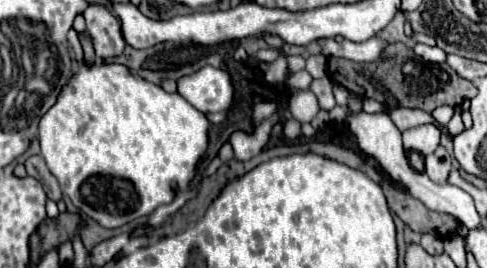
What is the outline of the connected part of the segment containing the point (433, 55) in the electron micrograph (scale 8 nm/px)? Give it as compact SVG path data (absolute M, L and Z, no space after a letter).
M416 44L416 46L414 46L414 52L416 52L422 60L426 60L426 62L436 62L436 64L440 64L440 62L444 62L444 60L446 60L446 52L444 52L444 50L440 50L438 46Z

